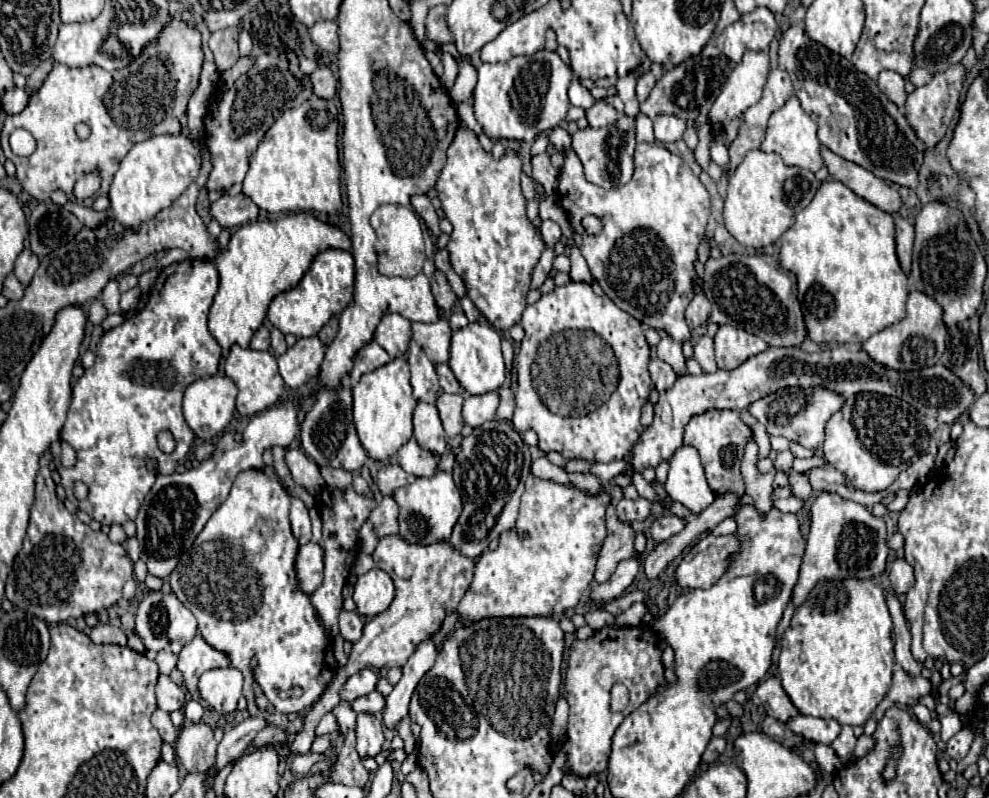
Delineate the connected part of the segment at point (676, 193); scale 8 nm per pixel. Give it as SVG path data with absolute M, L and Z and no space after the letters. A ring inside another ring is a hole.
M653 142L653 144L637 144L633 178L631 178L625 186L605 190L605 188L601 188L601 186L595 186L595 184L587 182L587 180L585 180L585 174L583 174L583 166L581 166L577 154L575 154L573 150L565 150L565 164L563 164L561 176L559 176L559 204L561 204L561 208L567 212L567 216L571 218L571 224L573 224L573 226L577 228L577 232L581 234L581 238L583 238L581 254L583 254L583 258L587 260L593 278L599 282L599 286L605 290L605 294L607 294L621 310L625 310L627 314L631 314L631 316L637 318L639 322L643 322L643 324L647 324L647 326L651 326L651 328L663 328L673 340L677 340L677 342L681 342L681 344L687 342L687 340L691 338L691 328L687 326L683 314L685 314L687 304L689 304L691 298L693 298L693 276L695 276L695 266L693 266L693 262L697 260L697 246L699 246L699 242L705 238L705 226L707 226L707 220L709 220L709 214L711 214L711 210L709 210L709 192L707 192L705 186L699 182L699 178L689 170L689 166L687 166L679 156L671 154L667 148L663 148L663 146L657 144L657 142ZM589 214L593 214L593 216L597 216L597 218L601 220L603 228L601 228L599 234L587 234L585 228L581 226L581 220L583 220L585 216L589 216Z

